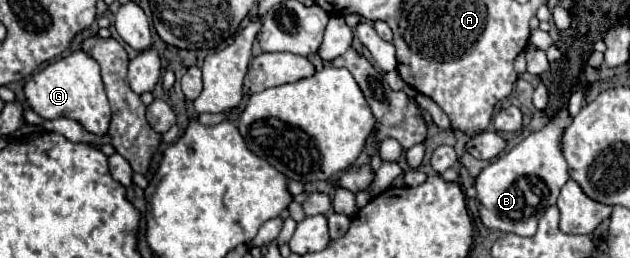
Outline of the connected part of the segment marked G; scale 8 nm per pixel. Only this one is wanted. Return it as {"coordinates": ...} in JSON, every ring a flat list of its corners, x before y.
{"coordinates":[[74,51,68,57,62,57,34,73,28,79,24,93,30,107,44,119,68,117,72,121,78,121,88,133,94,135,104,135,108,131,110,105,100,77,100,65,84,51]]}

